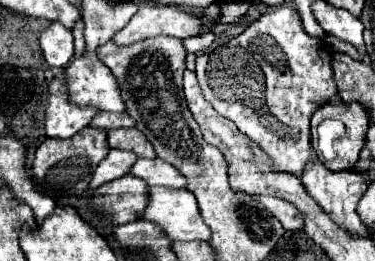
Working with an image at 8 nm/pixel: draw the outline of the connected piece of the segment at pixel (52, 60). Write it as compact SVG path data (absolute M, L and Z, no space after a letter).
M51 23L41 33L41 49L49 67L65 69L73 57L73 35L61 23Z

